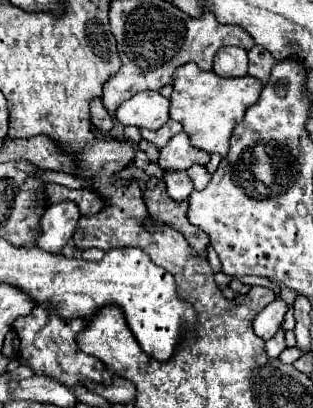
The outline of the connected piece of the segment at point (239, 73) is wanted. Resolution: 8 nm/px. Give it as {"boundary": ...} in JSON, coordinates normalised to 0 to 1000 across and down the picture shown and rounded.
{"boundary":[[[709,115],[684,140],[684,179],[703,189],[780,189],[792,174],[792,130],[773,115]]]}

